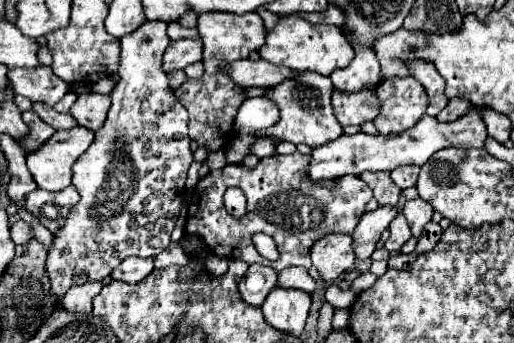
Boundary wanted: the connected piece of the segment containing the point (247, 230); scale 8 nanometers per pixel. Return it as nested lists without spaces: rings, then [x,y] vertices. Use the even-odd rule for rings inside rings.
[[[300,152],[288,156],[274,154],[270,158],[262,158],[254,170],[248,170],[242,164],[228,164],[220,170],[212,170],[194,188],[194,196],[188,206],[186,236],[198,238],[212,254],[220,258],[234,258],[246,264],[268,264],[276,272],[290,266],[310,268],[312,244],[332,232],[352,234],[364,214],[366,202],[372,198],[372,190],[364,180],[354,176],[338,178],[338,182],[310,182],[304,174],[308,160],[310,158]],[[230,186],[238,186],[246,194],[248,206],[242,218],[230,216],[224,208],[222,196]],[[256,232],[264,232],[274,238],[280,252],[276,262],[270,262],[258,254],[252,244],[252,236]]]

